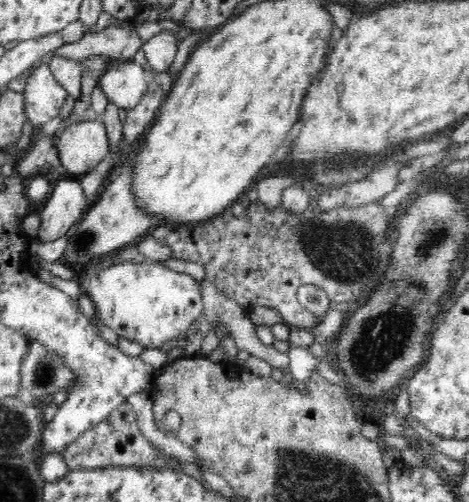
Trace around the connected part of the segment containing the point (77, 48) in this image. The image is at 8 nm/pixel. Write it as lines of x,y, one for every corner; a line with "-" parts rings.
107,27
102,32
88,29
80,40
63,43
54,54
79,62
95,55
101,55
110,62
131,61
142,44
143,41
130,28

